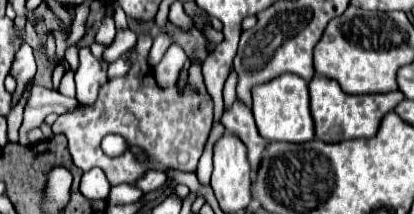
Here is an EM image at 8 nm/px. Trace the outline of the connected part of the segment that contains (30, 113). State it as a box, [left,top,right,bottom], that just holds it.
[19,87,78,147]

